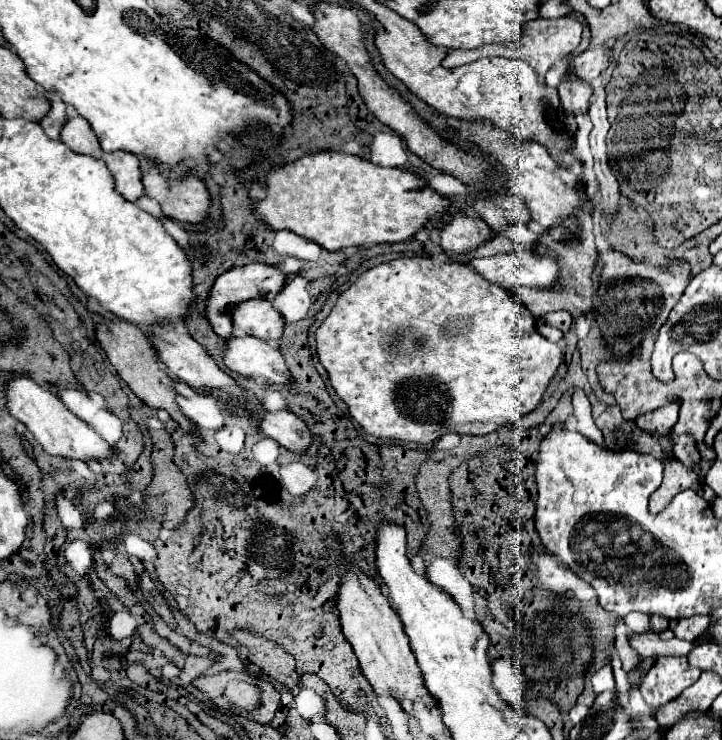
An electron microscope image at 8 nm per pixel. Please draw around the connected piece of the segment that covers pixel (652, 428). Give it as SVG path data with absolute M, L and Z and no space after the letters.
M672 403L672 405L666 405L662 409L654 411L652 415L650 413L648 415L642 415L636 423L644 431L650 431L654 435L662 435L662 433L668 433L676 425L676 421L678 421L678 409L680 407Z

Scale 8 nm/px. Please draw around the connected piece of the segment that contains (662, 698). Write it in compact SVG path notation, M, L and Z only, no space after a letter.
M658 657L642 681L642 697L651 706L663 706L696 683L700 673L688 665L686 657Z

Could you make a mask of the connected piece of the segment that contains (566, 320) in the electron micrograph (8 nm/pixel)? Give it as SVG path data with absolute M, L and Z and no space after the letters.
M554 311L554 313L548 313L546 319L548 319L550 325L558 327L558 329L564 331L564 333L566 333L566 331L570 329L570 325L572 325L572 317L566 315L566 311Z

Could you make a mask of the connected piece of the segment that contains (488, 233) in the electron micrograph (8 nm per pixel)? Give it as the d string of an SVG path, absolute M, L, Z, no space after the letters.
M452 215L450 221L440 229L440 245L450 257L464 257L468 251L478 249L490 241L494 231L484 221L474 221L468 215Z

